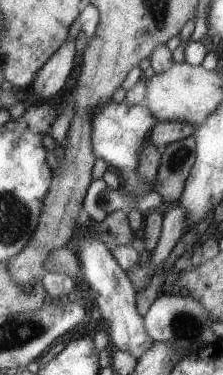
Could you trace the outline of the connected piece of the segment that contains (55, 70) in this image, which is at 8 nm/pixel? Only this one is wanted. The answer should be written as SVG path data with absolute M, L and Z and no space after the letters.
M75 39L66 40L60 49L53 53L51 60L36 74L36 80L32 82L33 92L39 94L45 101L51 101L57 96L65 84L69 82L73 70L75 70Z

